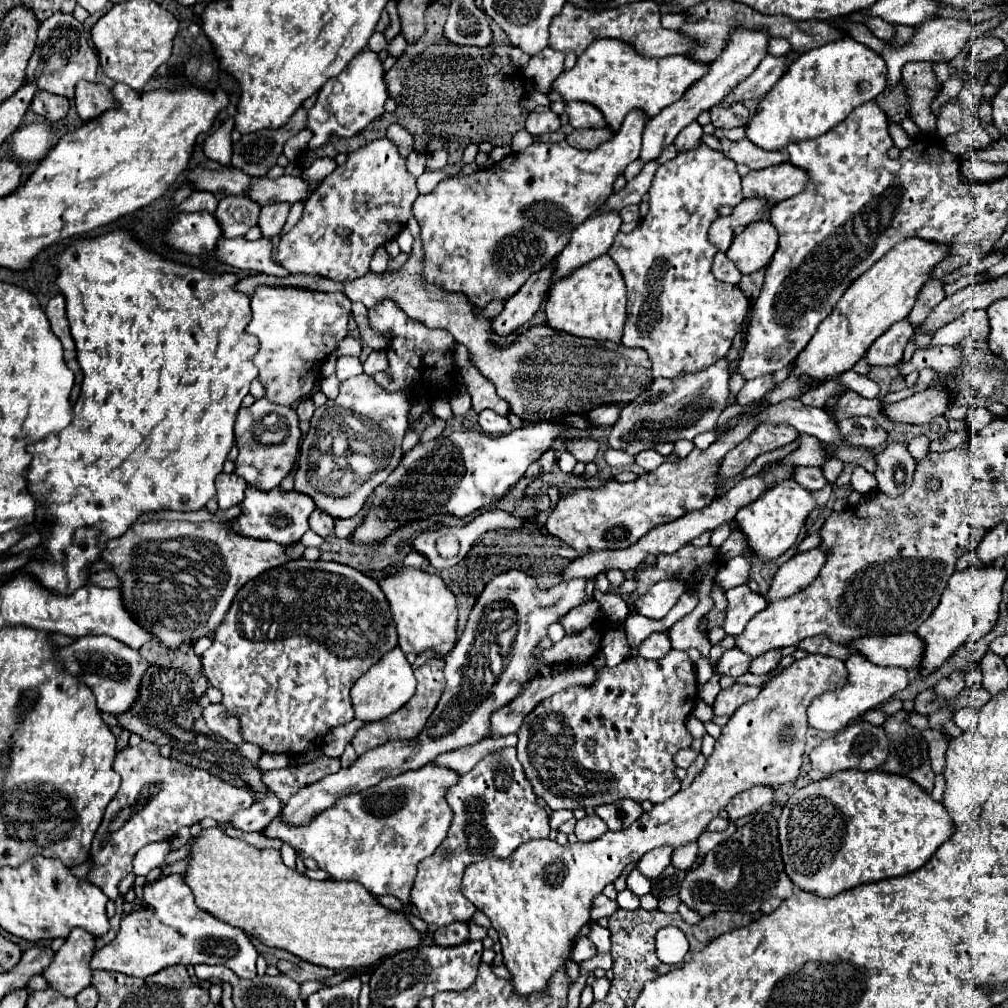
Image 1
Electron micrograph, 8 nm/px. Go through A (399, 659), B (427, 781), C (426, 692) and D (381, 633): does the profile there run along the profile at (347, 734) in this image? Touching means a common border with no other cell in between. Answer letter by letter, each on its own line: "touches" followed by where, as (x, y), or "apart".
A: touches (359, 719)
B: apart
C: touches (356, 732)
D: touches (333, 728)

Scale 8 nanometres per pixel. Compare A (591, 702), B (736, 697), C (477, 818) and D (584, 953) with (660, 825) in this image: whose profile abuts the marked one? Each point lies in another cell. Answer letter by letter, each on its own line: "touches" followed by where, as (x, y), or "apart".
A: touches (667, 798)
B: touches (745, 702)
C: touches (483, 860)
D: touches (572, 948)

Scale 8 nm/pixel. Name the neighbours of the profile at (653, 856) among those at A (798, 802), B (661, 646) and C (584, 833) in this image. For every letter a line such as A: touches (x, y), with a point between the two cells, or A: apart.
A: apart
B: apart
C: apart

